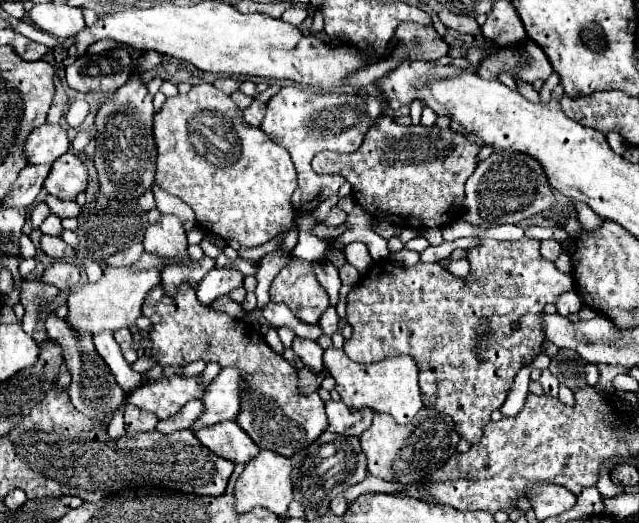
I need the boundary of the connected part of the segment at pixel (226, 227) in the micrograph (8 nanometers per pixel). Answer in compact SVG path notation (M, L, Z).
M198 84L198 86L192 86L192 90L188 94L178 94L174 98L166 98L162 108L154 114L154 138L156 138L156 150L158 150L158 168L156 168L156 182L154 184L158 188L182 198L194 210L200 230L204 230L212 236L220 236L220 238L234 238L240 242L242 248L256 248L256 246L262 246L264 242L272 240L278 232L286 230L294 222L296 212L292 210L290 196L296 190L296 170L294 170L294 164L290 160L288 150L284 150L276 142L272 142L260 128L246 126L244 118L242 118L242 110L230 100L230 96L226 96L224 92L214 88L212 84Z

